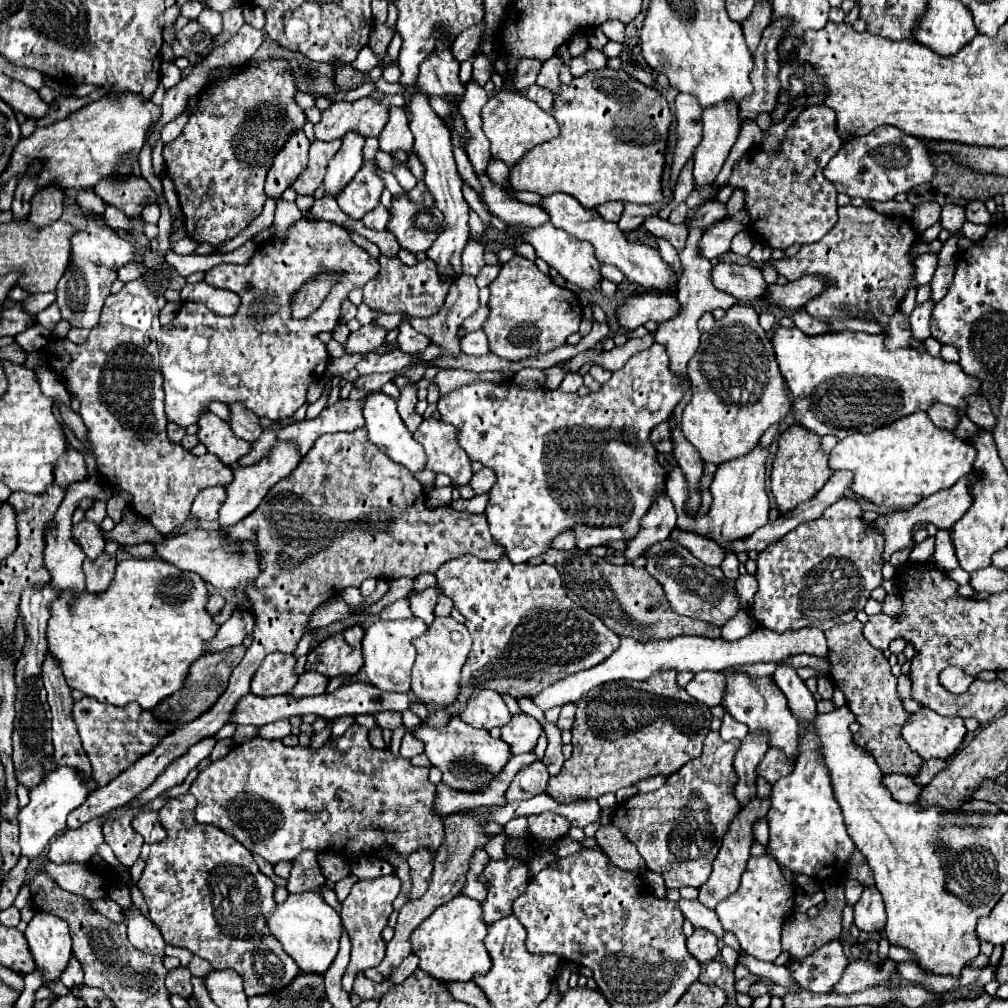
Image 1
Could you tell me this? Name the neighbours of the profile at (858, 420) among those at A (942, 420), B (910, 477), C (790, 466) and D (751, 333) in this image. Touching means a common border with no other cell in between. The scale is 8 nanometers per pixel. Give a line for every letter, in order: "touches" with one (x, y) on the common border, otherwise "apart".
A: touches (942, 404)
B: touches (882, 426)
C: touches (808, 429)
D: touches (777, 363)

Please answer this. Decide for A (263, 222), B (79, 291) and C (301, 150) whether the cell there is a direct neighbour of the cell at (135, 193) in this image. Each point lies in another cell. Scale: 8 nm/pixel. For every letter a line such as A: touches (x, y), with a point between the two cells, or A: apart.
A: apart
B: touches (99, 196)
C: apart

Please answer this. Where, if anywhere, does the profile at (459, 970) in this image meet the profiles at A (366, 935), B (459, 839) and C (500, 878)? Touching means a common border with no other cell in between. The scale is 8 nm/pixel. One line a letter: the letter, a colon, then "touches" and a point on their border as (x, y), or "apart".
A: apart
B: touches (426, 918)
C: touches (482, 916)

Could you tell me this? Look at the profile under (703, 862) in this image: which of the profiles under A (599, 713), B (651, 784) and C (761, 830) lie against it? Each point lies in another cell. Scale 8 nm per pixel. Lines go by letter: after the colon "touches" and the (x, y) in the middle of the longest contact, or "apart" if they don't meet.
A: touches (693, 758)
B: touches (654, 790)
C: apart

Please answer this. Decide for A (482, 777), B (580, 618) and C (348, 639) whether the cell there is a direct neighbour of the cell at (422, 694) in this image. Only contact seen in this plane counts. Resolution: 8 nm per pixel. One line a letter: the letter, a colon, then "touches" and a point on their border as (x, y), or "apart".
A: touches (438, 727)
B: touches (462, 667)
C: apart

